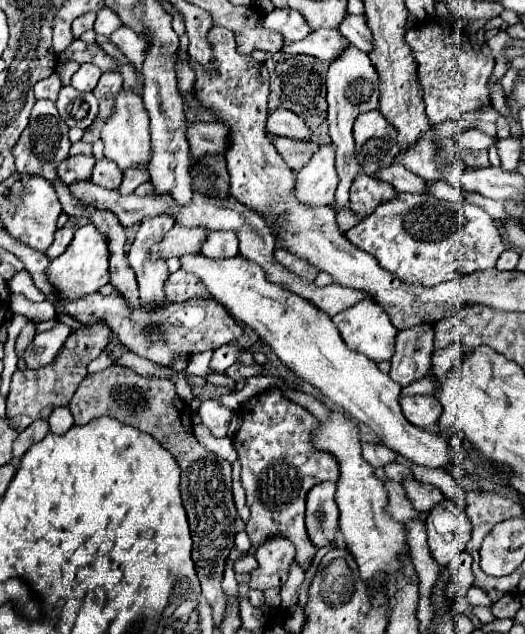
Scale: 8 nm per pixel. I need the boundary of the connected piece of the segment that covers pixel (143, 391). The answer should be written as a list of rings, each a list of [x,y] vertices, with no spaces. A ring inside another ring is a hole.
[[[112,364],[110,368],[88,374],[78,386],[74,400],[70,402],[70,412],[76,426],[88,424],[92,418],[110,416],[122,424],[134,426],[150,434],[162,448],[166,448],[180,464],[182,480],[180,492],[188,514],[190,534],[192,534],[192,560],[202,584],[202,594],[214,610],[226,610],[226,594],[222,592],[222,576],[230,550],[234,548],[236,536],[236,506],[232,500],[232,464],[224,458],[210,454],[194,436],[190,424],[190,408],[176,394],[170,380],[146,380],[136,372]]]

